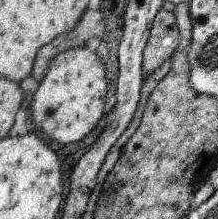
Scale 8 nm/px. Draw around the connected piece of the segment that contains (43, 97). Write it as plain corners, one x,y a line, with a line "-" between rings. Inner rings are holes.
88,48
69,49
50,62
34,94
32,118
43,134
63,146
89,136
105,114
107,78
101,60

